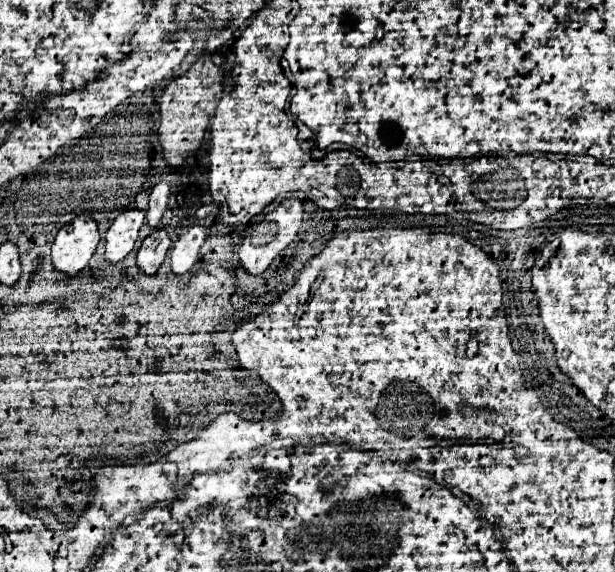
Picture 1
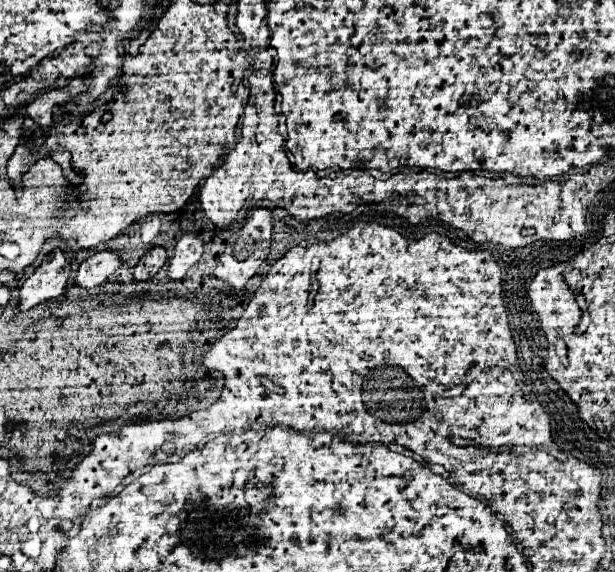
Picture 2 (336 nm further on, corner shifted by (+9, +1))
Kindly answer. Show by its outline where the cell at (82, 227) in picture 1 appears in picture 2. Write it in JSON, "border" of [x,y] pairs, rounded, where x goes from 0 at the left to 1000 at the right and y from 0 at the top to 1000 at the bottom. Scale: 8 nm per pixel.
{"border":[[[99,434],[86,437],[31,507],[31,538],[47,542],[106,510],[115,462]]]}

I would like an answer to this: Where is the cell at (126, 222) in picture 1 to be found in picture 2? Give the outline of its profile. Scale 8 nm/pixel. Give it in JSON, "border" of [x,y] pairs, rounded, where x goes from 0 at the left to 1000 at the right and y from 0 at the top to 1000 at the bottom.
{"border":[[[184,437],[151,441],[141,455],[128,462],[125,497],[135,503],[154,503],[167,497],[193,465],[197,465],[193,441],[184,441]]]}

